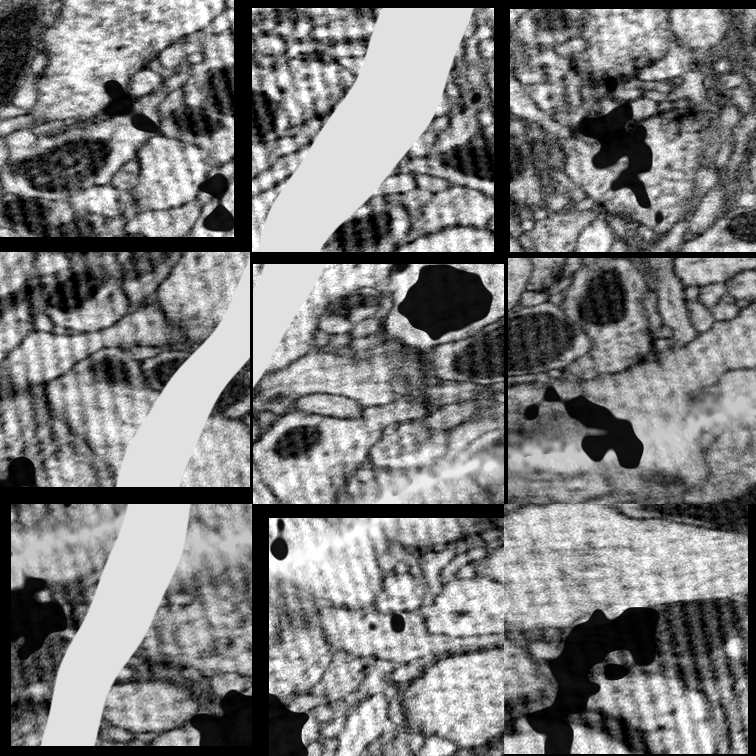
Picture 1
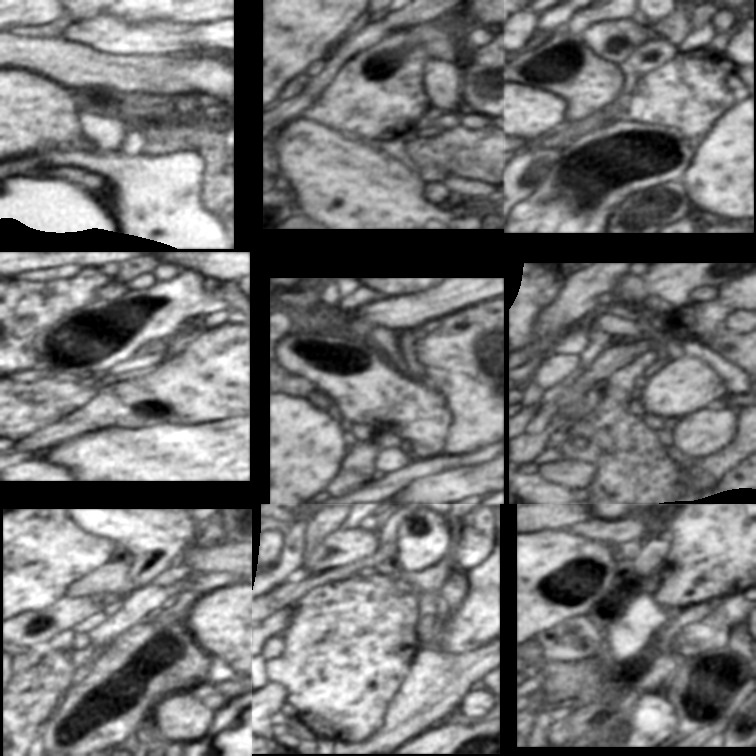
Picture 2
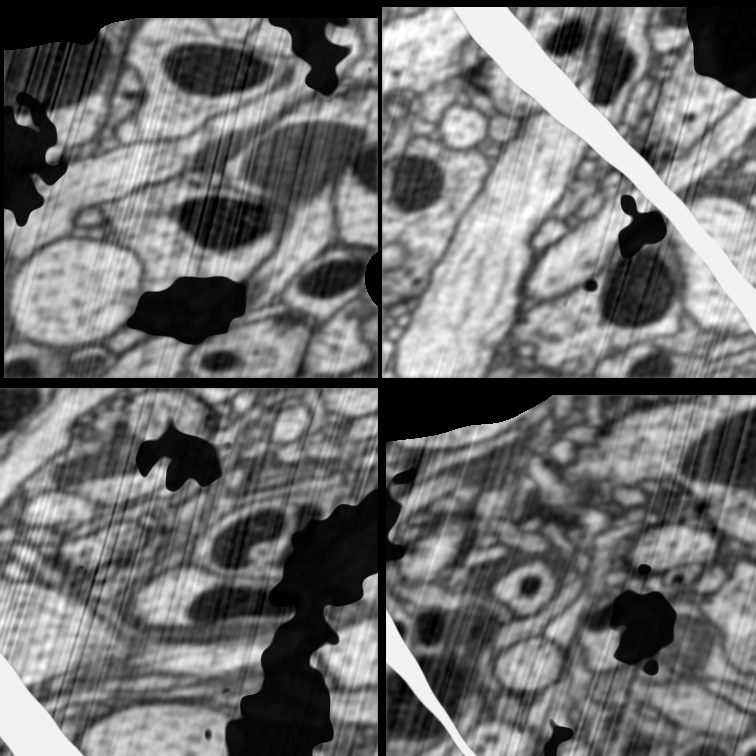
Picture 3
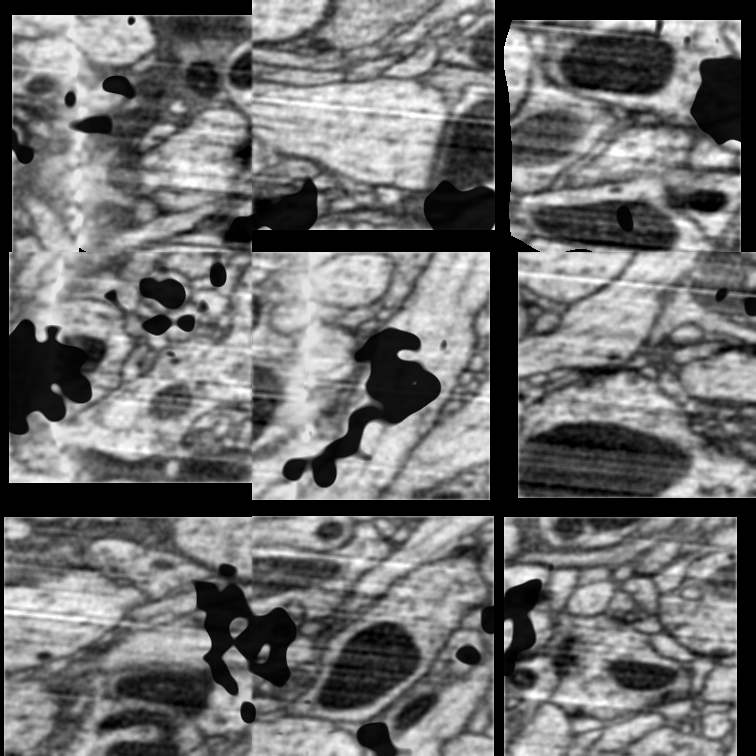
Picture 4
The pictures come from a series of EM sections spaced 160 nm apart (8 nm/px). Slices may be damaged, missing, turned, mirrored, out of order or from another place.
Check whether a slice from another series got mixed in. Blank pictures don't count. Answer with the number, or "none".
none

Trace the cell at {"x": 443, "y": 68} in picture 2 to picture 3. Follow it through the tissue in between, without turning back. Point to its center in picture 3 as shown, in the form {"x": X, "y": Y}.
{"x": 51, "y": 509}

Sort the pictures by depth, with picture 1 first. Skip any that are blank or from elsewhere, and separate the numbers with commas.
1, 2, 3, 4

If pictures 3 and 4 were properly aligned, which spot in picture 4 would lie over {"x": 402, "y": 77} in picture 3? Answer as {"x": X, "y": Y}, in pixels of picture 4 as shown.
{"x": 226, "y": 346}

